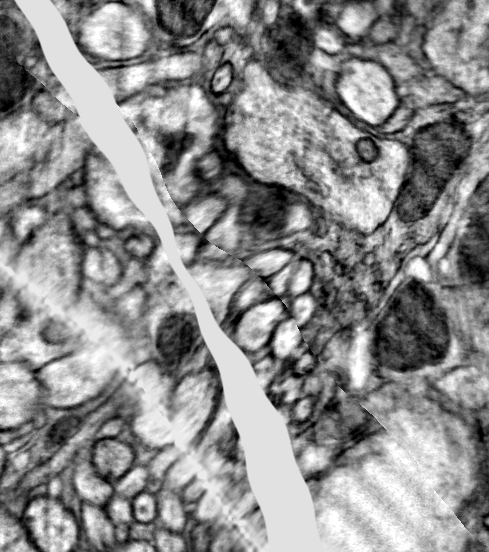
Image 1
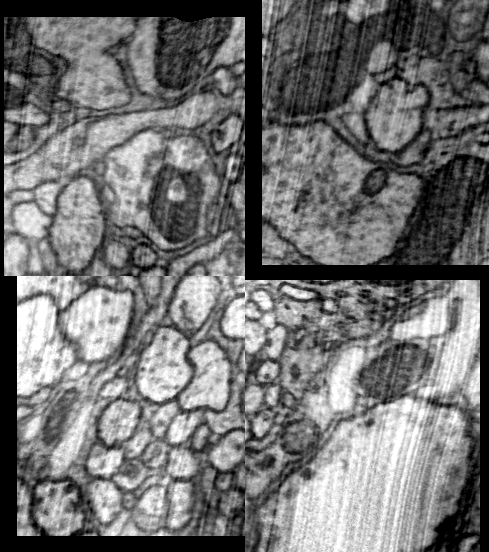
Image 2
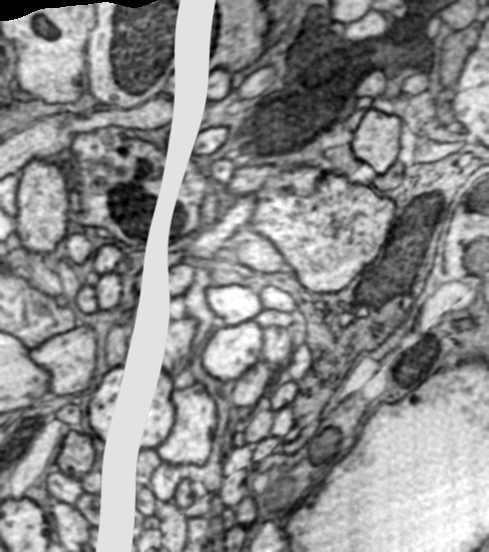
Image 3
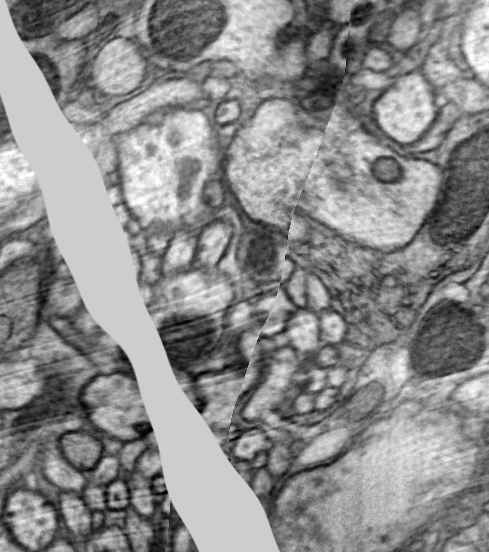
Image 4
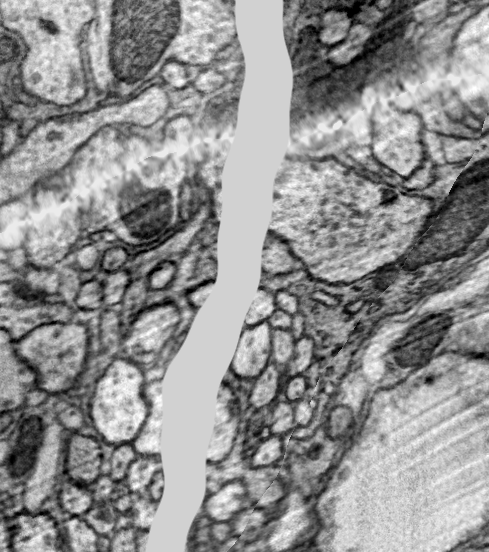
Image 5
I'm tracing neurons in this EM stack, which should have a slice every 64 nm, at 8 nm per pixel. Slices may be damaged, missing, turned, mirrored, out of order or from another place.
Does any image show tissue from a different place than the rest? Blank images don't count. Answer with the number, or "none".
none

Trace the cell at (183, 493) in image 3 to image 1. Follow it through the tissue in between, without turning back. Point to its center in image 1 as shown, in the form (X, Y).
(193, 492)

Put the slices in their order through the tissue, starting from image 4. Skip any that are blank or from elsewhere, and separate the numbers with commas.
4, 1, 2, 5, 3

